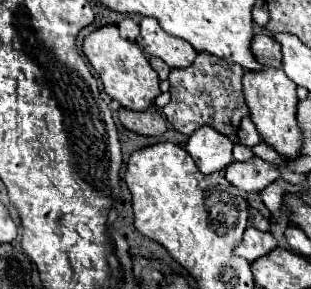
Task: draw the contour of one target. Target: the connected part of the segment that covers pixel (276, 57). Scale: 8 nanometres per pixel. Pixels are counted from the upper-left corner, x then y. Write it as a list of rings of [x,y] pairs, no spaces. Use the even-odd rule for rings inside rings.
[[[256,35],[252,41],[252,53],[256,55],[256,61],[264,67],[280,69],[282,65],[282,53],[280,53],[280,43],[274,41],[274,37],[268,35]]]

